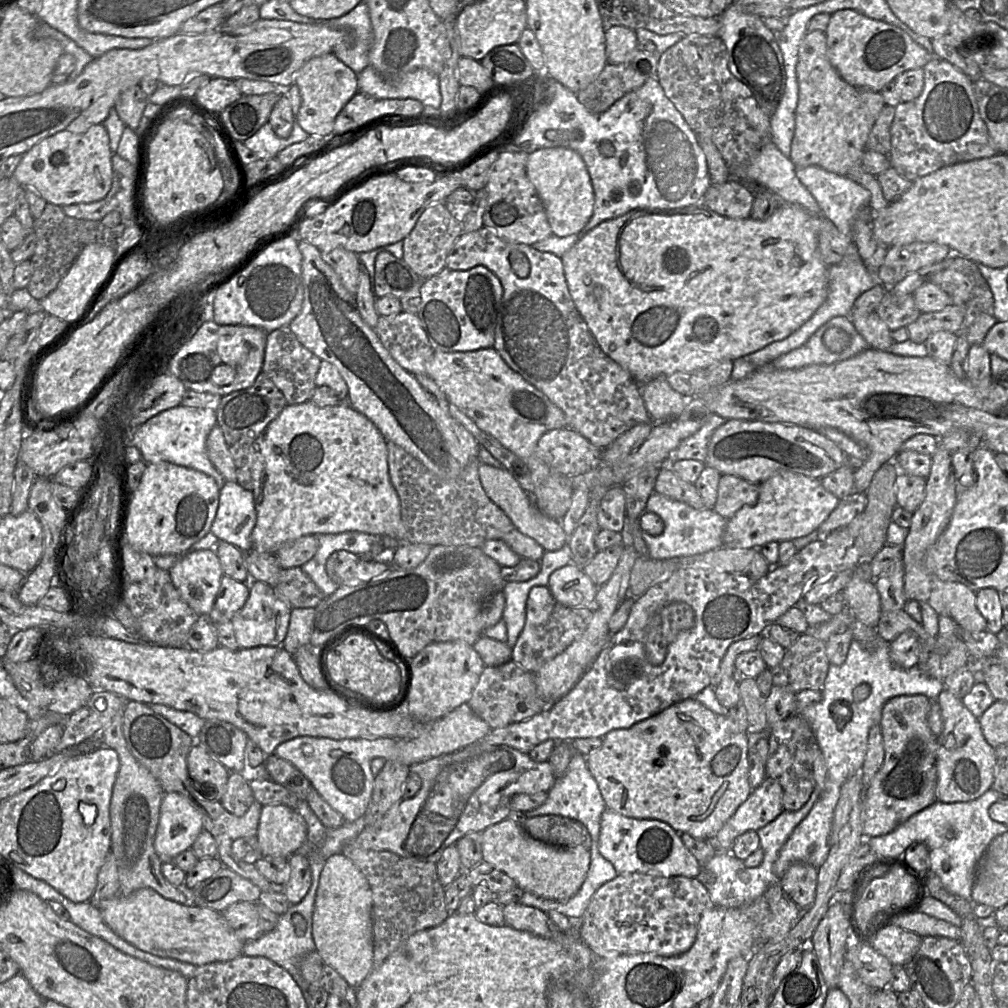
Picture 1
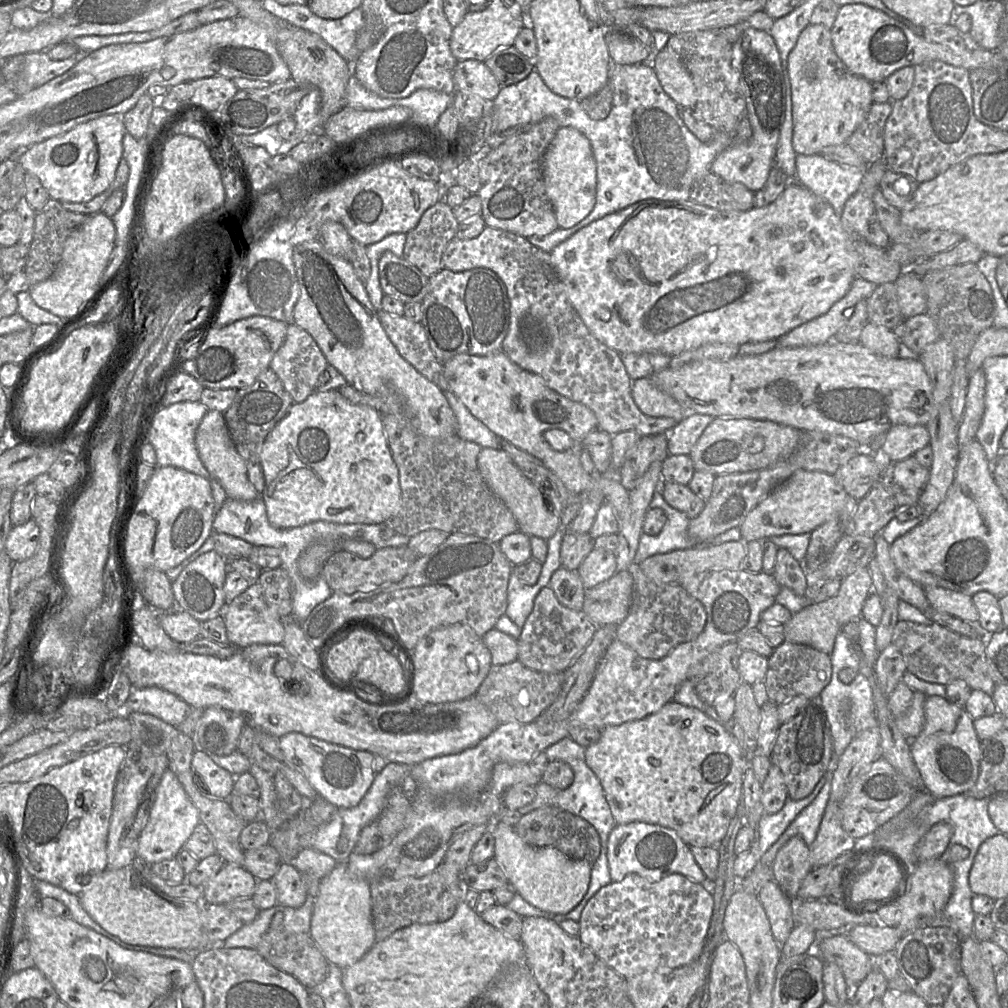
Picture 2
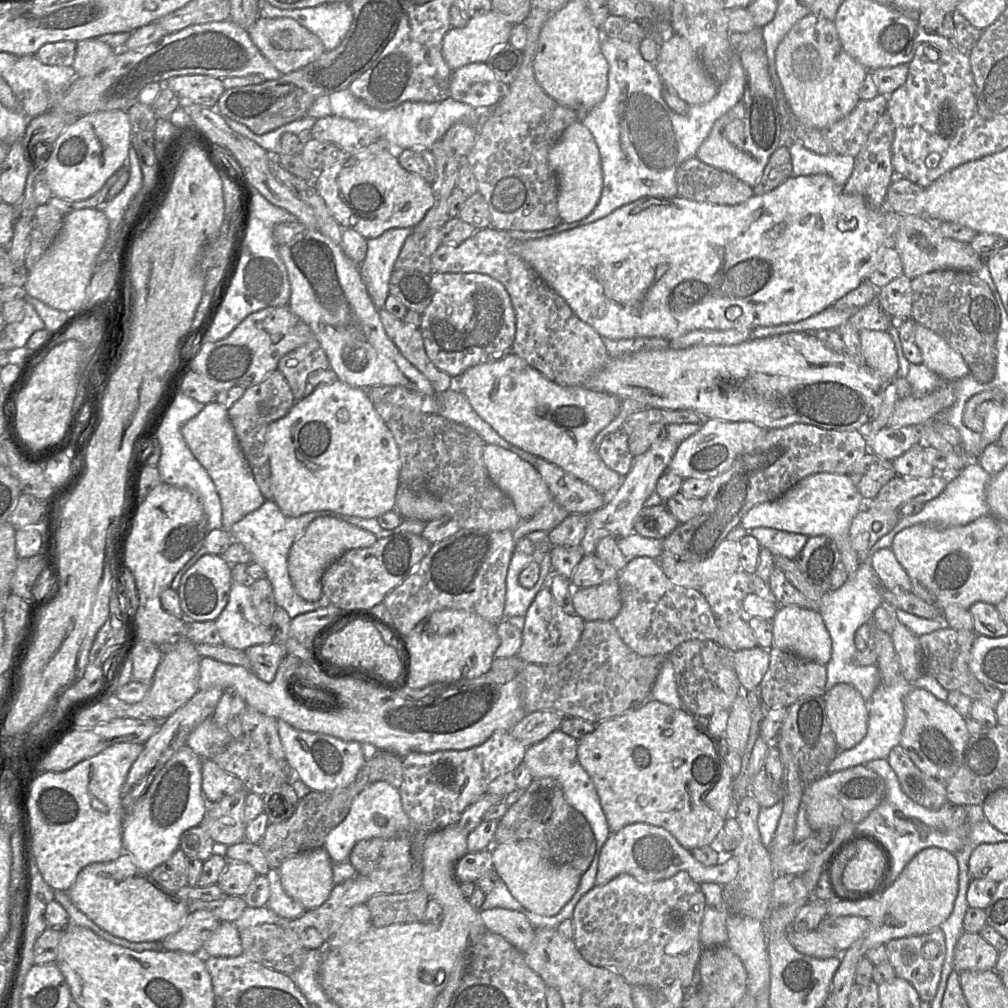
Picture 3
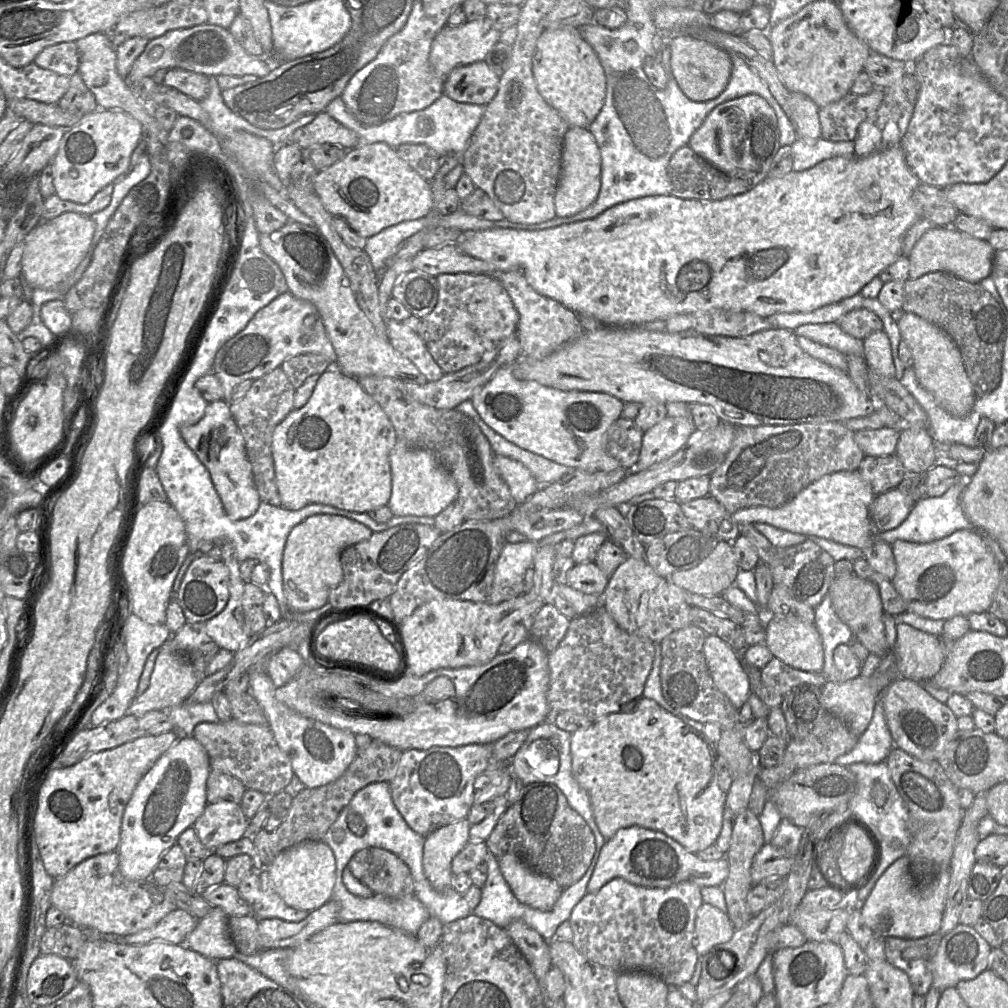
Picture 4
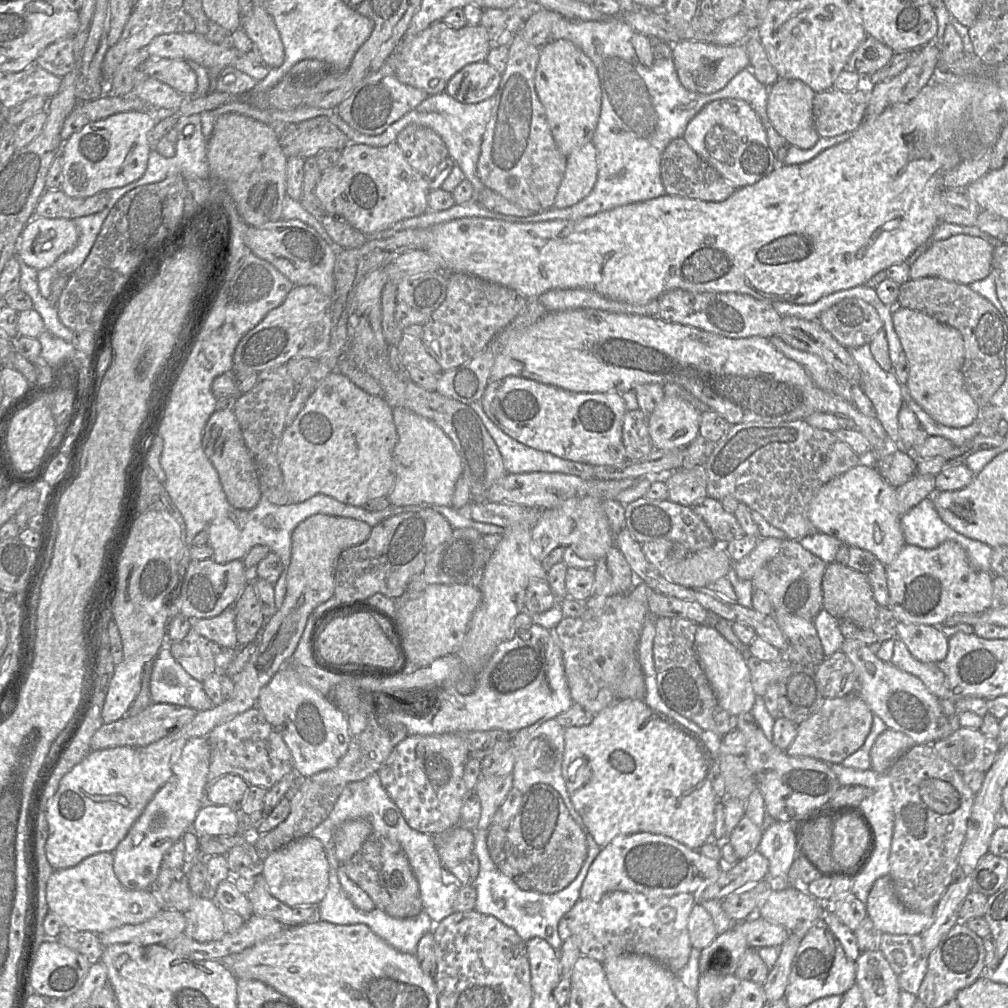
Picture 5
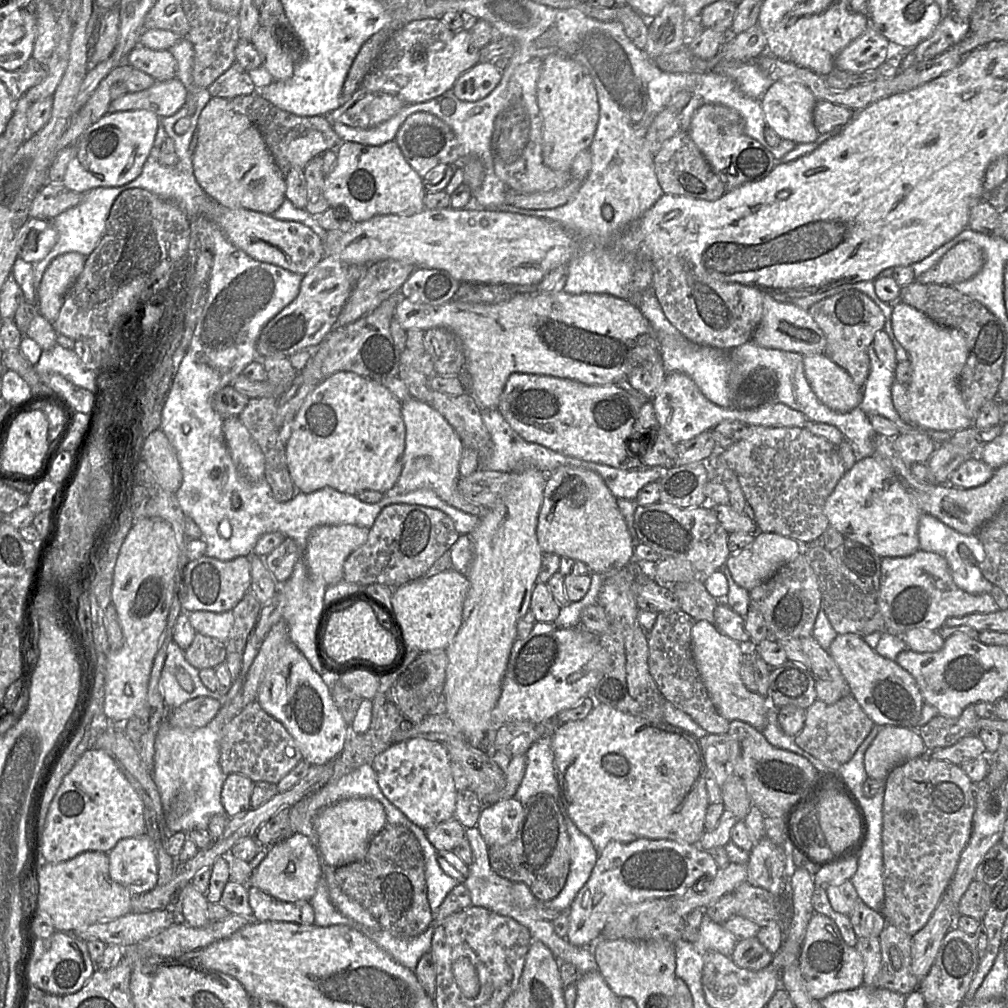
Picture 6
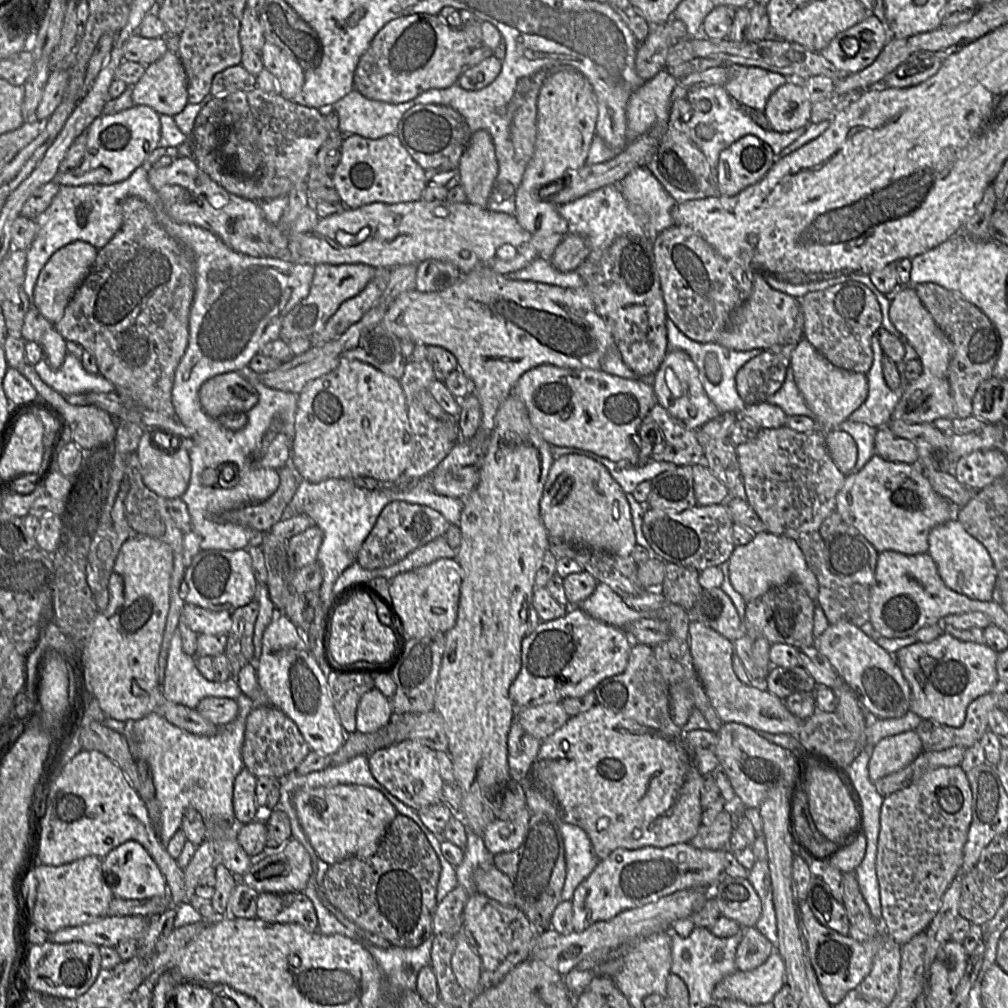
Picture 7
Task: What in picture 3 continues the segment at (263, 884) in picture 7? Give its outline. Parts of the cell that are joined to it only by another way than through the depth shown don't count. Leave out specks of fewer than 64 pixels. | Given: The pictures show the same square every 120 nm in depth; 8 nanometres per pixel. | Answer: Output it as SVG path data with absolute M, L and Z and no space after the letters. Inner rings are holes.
M323 847L287 858L278 868L284 891L306 910L320 906L334 886L332 864Z

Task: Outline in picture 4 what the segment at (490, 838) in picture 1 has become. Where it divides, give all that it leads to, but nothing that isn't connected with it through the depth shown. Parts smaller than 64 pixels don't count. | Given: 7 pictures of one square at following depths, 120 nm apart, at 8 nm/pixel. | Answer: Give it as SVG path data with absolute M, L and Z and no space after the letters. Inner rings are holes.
M516 854L497 859L504 879L521 903L540 911L554 907L563 891L555 880L533 871Z

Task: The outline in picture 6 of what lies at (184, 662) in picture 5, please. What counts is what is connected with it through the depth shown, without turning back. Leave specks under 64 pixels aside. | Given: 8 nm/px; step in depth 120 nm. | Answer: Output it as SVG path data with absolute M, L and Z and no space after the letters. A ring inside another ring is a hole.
M196 633L191 645L184 650L187 661L196 669L215 668L227 656L226 645L217 638Z

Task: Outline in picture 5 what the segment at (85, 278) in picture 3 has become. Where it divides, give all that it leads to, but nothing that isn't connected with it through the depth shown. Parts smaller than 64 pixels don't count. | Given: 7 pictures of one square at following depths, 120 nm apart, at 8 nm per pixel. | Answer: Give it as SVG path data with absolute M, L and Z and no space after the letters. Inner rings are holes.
M34 216L20 235L18 257L28 266L41 270L72 250L78 238L72 220Z

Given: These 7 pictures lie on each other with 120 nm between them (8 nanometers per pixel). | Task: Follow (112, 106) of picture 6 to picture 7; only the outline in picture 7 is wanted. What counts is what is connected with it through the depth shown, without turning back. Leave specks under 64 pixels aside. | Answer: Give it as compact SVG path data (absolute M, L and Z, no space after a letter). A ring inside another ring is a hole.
M170 50L151 63L132 92L134 106L144 105L158 114L175 116L188 103L187 75L179 54Z

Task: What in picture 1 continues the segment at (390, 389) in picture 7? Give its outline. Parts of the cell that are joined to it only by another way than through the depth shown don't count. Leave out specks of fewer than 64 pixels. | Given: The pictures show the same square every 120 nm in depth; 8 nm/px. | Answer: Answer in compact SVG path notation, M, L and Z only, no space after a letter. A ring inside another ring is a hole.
M311 400L304 402L302 404L287 405L283 409L283 411L278 415L278 417L274 419L268 425L265 431L252 444L251 446L251 476L252 476L252 483L253 483L252 492L253 492L254 501L255 501L255 509L257 513L257 520L251 534L251 539L252 539L252 548L258 552L274 553L283 544L296 540L300 537L304 537L304 536L320 535L320 534L339 534L343 532L362 532L362 533L366 533L370 535L388 536L388 537L399 540L401 543L409 543L409 542L404 542L405 527L401 519L401 503L400 503L399 496L390 481L387 440L370 419L368 419L365 415L355 410L351 406L319 407L315 403L313 403Z

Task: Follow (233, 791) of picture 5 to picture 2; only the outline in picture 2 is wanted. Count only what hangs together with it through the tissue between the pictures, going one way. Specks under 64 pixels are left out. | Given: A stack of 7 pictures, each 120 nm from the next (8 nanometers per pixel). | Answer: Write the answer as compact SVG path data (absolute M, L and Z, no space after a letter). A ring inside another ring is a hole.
M195 750L191 760L194 781L202 794L228 800L234 788L235 776L218 766L206 753Z

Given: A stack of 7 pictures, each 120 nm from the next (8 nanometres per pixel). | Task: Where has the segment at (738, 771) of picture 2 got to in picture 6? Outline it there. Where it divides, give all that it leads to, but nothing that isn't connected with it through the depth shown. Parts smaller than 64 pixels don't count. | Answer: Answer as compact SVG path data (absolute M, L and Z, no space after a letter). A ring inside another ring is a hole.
M596 704L586 718L577 721L558 723L552 735L552 748L560 787L560 799L564 803L571 820L578 829L591 840L599 854L612 842L628 843L640 838L652 840L664 839L697 845L706 832L704 821L707 808L710 805L706 789L708 769L699 739L692 734L672 726L665 721L651 722L624 713L606 704Z

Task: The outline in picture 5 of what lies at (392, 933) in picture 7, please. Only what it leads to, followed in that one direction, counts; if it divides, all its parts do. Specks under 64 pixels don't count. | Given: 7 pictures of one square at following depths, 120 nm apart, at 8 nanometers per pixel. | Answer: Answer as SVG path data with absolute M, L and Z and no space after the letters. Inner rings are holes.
M371 835L360 850L342 865L347 876L370 896L376 908L388 915L407 919L423 911L417 879L404 850L395 839Z

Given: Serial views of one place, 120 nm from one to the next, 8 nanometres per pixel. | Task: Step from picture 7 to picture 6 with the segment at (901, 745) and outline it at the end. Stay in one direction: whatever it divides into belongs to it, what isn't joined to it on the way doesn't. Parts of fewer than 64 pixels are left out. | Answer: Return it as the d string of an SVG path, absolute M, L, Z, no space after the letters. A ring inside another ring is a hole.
M883 726L864 754L868 778L885 780L897 765L921 756L926 747L917 729Z

